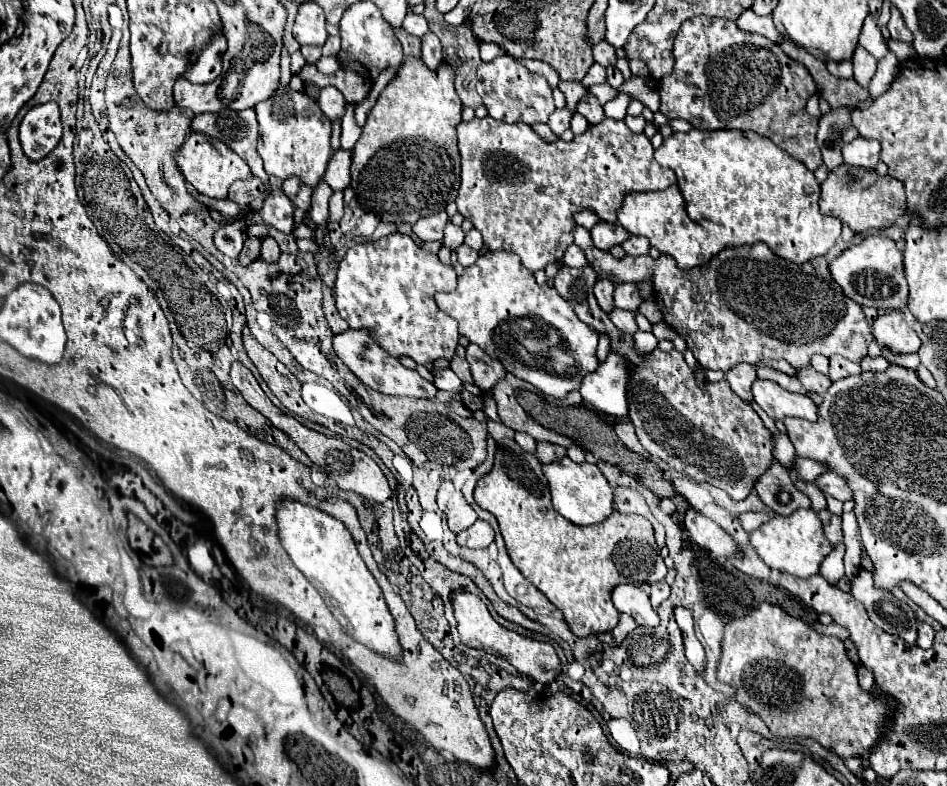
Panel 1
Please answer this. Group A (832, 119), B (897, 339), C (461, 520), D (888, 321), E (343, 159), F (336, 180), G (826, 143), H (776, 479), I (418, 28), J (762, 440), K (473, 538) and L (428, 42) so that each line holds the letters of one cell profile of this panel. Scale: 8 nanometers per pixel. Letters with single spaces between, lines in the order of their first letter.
A G
B D
C
E F
H
I
J
K
L

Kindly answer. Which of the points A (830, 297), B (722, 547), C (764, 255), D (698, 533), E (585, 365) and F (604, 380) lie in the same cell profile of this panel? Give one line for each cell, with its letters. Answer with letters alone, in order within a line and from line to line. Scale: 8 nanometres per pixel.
A C
B D
E
F

